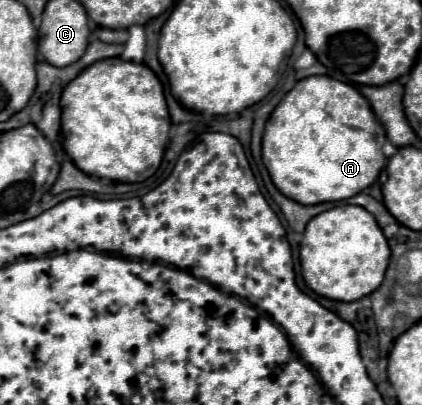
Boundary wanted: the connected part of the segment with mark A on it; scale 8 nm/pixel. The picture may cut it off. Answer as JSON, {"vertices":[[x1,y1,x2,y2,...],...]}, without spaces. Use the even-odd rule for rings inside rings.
{"vertices":[[308,76,300,80,276,106,262,138,262,160,268,168,276,188,302,204,338,202,356,196,368,188,386,164,382,146,386,142,386,130,374,116,368,100,350,84,334,80,330,76]]}

